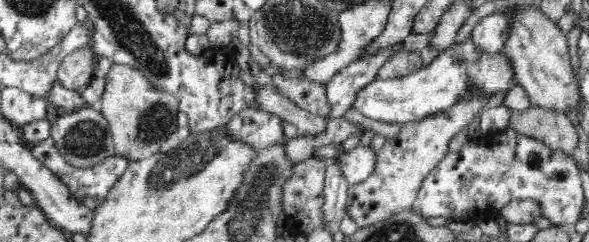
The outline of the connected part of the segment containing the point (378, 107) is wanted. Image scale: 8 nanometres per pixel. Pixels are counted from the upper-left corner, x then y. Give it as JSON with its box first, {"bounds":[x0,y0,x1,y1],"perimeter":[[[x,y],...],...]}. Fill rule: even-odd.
{"bounds":[353,34,520,125],"perimeter":[[[470,34],[464,39],[454,40],[446,49],[440,50],[427,66],[404,78],[372,81],[358,93],[353,106],[368,118],[401,125],[449,113],[461,104],[485,103],[494,97],[504,99],[506,95],[496,93],[510,93],[518,86],[520,80],[514,60],[504,51],[504,47],[486,50]]]}

